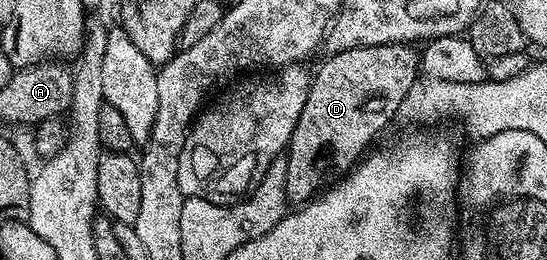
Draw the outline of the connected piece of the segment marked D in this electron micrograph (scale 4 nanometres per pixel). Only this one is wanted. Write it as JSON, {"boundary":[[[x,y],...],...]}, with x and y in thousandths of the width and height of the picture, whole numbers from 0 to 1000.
{"boundary":[[[739,165],[651,181],[594,219],[587,262],[570,277],[554,435],[547,435],[539,512],[532,512],[532,542],[517,596],[525,619],[521,758],[530,785],[556,788],[574,762],[596,715],[601,658],[636,662],[669,592],[673,550],[711,469],[726,458],[726,423],[737,404],[737,373],[744,373],[744,342],[751,342],[766,296],[766,212],[755,196],[761,192]]]}

